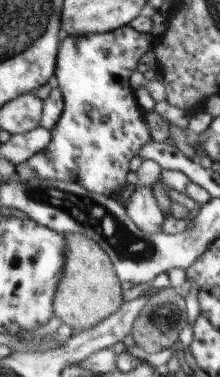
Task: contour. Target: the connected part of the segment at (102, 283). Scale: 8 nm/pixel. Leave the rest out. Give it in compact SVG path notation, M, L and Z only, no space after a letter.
M64 234L64 274L54 294L54 313L74 332L90 330L107 316L120 310L124 299L120 278L104 249L83 234Z

